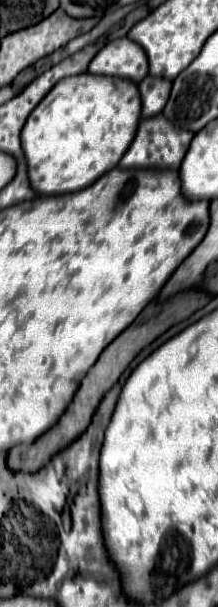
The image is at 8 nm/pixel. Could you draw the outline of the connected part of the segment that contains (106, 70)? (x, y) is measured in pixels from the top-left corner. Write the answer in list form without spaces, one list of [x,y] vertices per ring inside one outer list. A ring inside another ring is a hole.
[[[129,37],[109,41],[91,61],[89,73],[125,77],[139,83],[149,73],[145,49]]]

